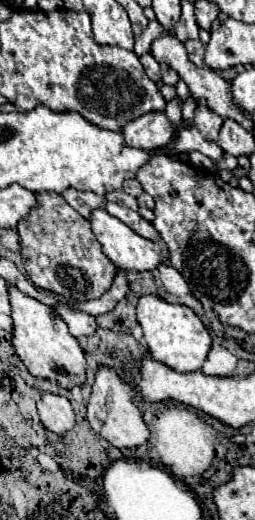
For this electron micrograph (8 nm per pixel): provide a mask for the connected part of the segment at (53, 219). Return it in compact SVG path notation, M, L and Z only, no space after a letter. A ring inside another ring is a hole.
M49 191L37 193L37 205L17 223L17 231L25 271L37 287L75 303L97 299L111 287L117 267L101 251L89 221L69 207L61 195Z

